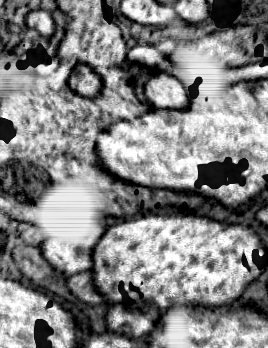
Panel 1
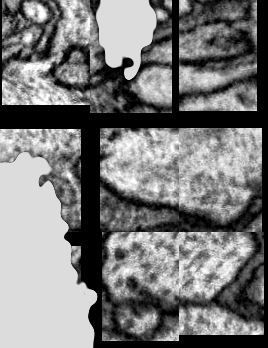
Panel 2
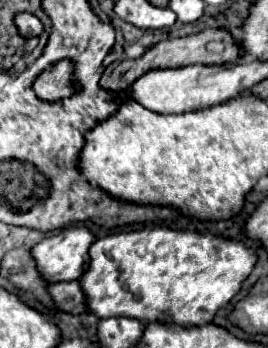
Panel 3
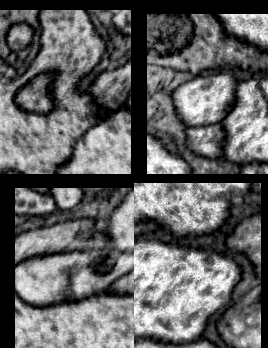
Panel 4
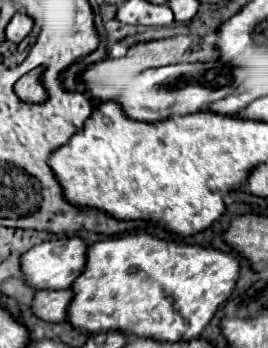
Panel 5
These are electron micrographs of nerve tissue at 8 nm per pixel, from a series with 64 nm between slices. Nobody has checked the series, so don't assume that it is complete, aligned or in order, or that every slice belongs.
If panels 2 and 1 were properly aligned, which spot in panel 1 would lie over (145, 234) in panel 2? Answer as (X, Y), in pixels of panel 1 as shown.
(133, 242)

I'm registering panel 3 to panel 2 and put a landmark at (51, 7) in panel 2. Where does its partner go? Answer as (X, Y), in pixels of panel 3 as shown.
(49, 19)

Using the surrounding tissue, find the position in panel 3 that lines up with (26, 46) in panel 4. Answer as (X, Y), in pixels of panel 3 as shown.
(29, 36)

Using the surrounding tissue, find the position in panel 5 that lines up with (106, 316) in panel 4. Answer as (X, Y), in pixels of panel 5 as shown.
(226, 129)

